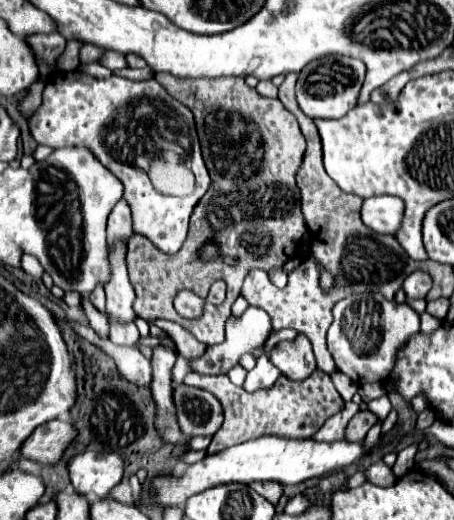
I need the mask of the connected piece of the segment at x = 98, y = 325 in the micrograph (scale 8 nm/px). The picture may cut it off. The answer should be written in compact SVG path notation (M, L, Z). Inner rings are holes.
M88 298L82 300L82 306L84 306L84 312L86 312L86 318L88 318L88 324L90 328L100 336L100 338L108 338L108 330L110 330L110 324L108 324L108 318L96 310L92 310Z

